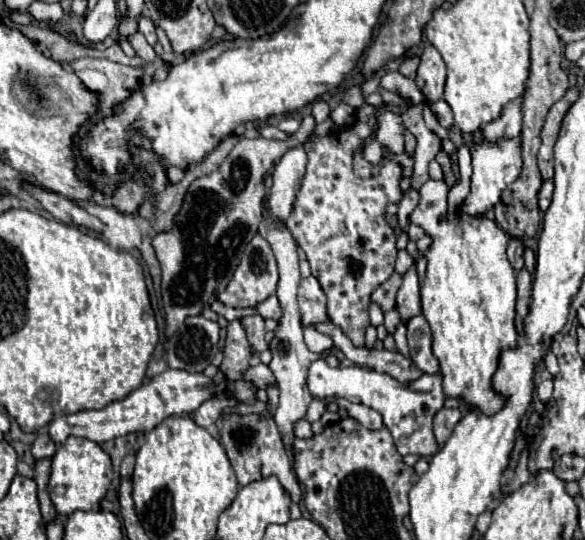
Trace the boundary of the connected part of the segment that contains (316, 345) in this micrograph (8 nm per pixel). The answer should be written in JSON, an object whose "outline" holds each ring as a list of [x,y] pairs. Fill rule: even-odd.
{"outline":[[[313,327],[304,328],[304,341],[308,349],[315,353],[334,347],[330,337],[316,331]]]}

